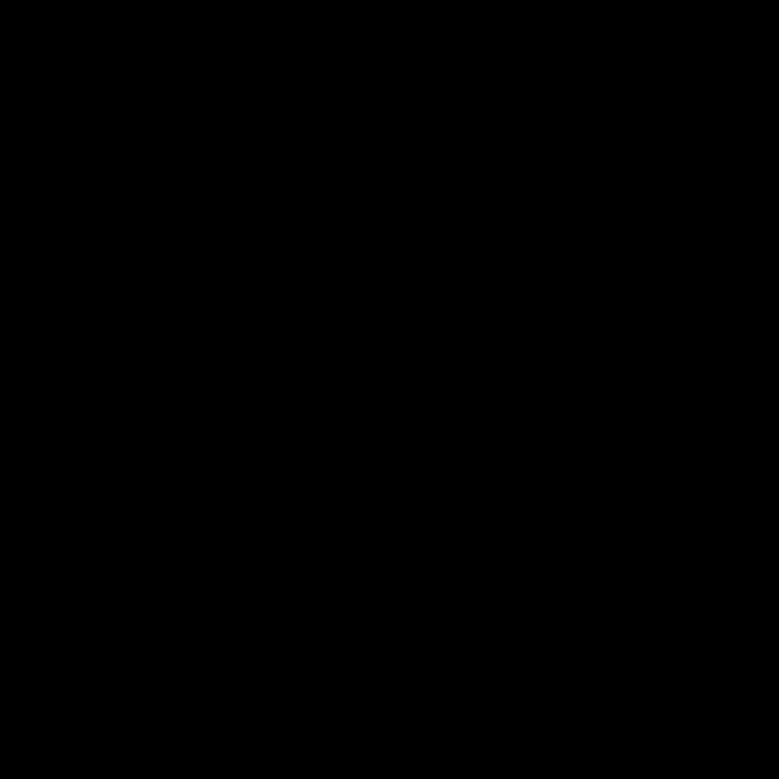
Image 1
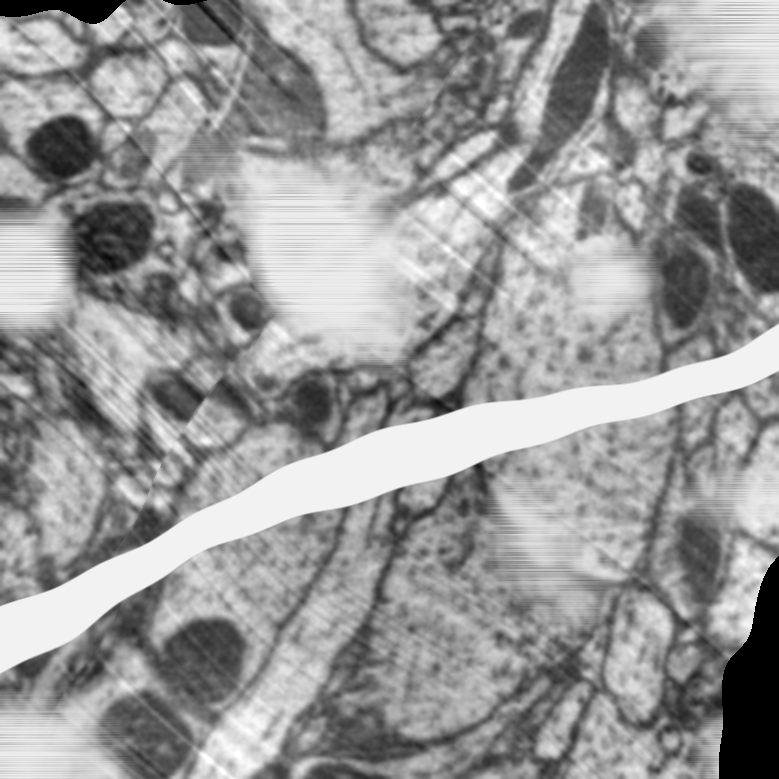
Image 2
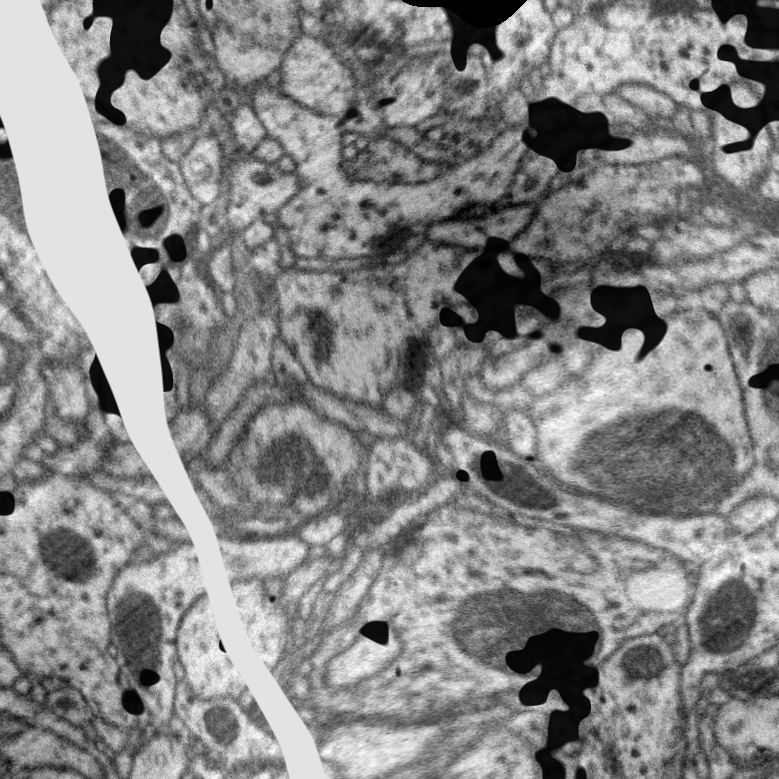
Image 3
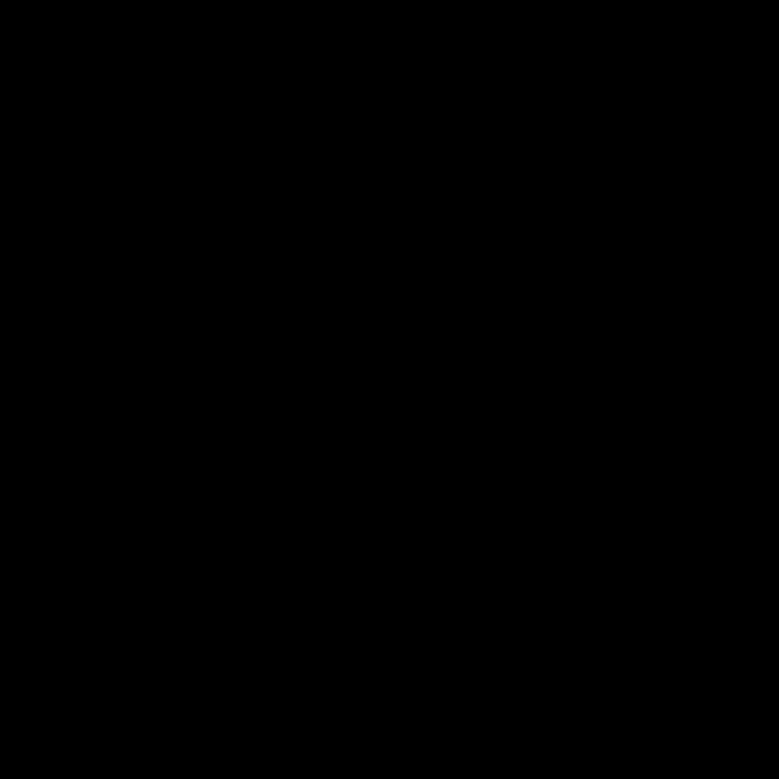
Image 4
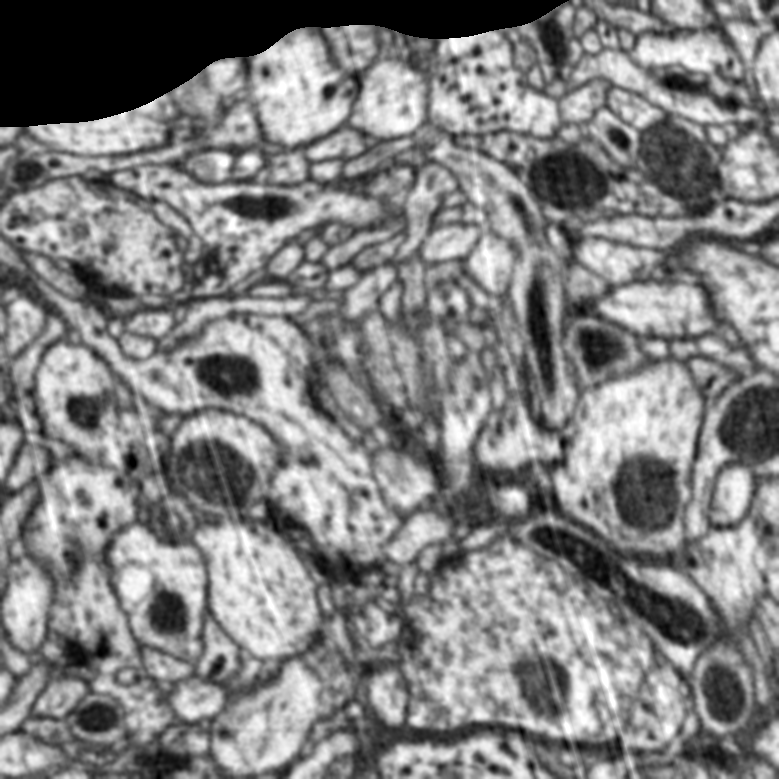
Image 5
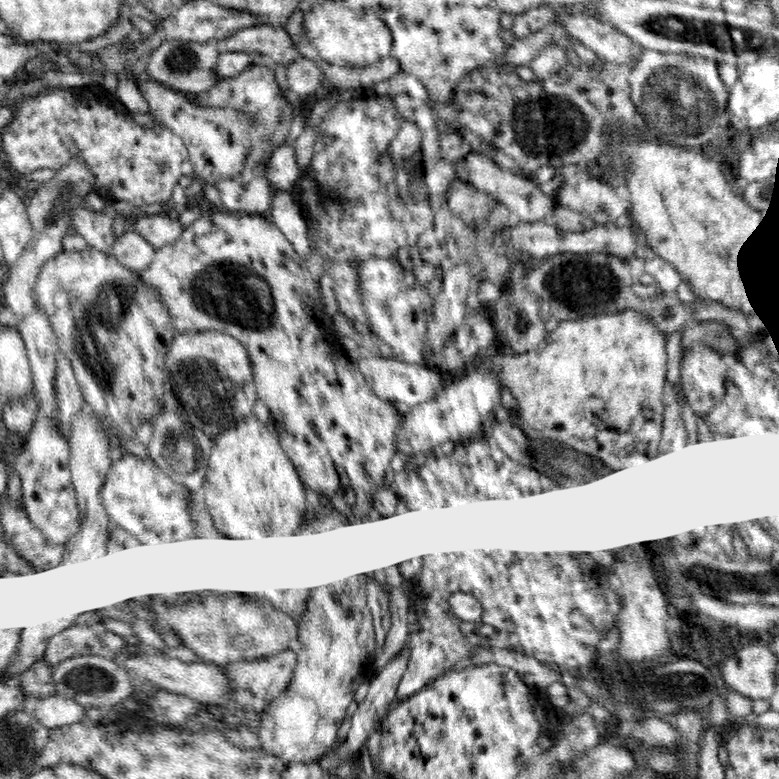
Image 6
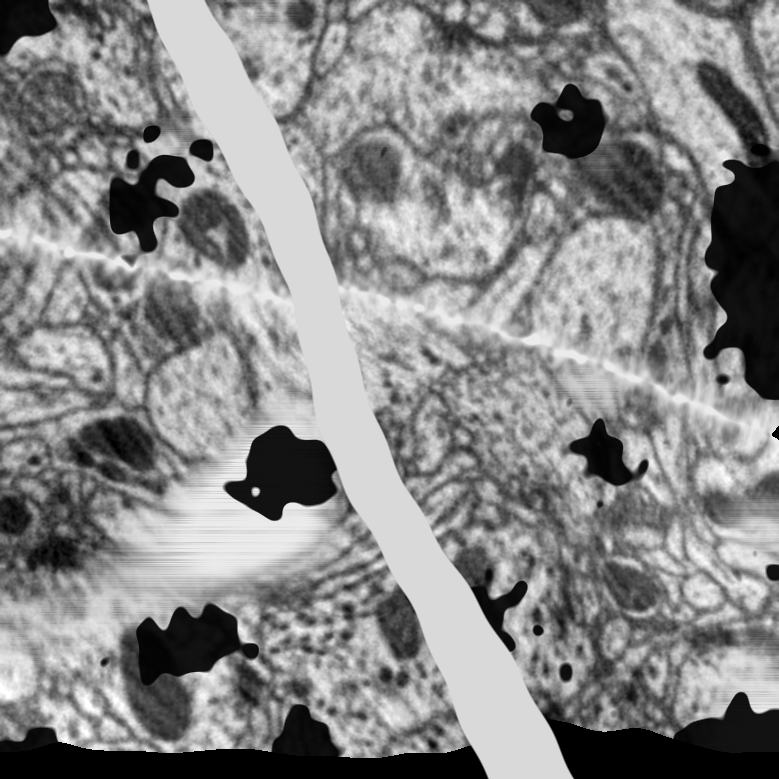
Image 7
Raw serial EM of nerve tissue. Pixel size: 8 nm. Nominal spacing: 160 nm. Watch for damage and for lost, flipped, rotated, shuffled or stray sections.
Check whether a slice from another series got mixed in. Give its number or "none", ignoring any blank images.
2

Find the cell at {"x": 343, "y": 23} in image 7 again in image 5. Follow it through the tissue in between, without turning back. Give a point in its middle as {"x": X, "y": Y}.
{"x": 288, "y": 259}

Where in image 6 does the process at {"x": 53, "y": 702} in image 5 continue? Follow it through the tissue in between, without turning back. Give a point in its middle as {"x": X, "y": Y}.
{"x": 74, "y": 642}

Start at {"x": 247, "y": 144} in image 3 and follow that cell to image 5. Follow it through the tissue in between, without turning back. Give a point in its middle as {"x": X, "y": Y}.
{"x": 285, "y": 168}

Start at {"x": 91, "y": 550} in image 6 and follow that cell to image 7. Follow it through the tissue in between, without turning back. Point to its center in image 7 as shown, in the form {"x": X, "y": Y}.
{"x": 68, "y": 302}

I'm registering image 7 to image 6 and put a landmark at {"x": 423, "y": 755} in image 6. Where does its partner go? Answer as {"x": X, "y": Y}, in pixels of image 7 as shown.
{"x": 354, "y": 651}

